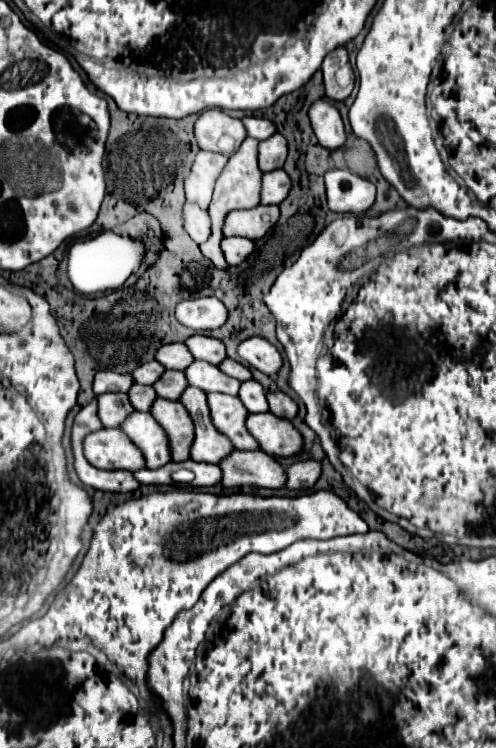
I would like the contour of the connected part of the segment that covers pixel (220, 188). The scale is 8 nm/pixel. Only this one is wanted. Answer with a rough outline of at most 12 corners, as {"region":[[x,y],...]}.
{"region":[[246,138],[216,180],[202,254],[226,270],[220,242],[232,210],[260,204],[258,142]]}

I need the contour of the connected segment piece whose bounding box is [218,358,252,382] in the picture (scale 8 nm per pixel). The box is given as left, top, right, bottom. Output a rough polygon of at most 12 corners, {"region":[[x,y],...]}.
{"region":[[224,360],[218,368],[240,380],[252,380],[250,368],[236,360]]}

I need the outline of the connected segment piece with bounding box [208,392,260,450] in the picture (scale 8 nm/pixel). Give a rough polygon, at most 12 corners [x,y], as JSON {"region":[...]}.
{"region":[[210,392],[212,422],[236,450],[258,450],[238,396]]}

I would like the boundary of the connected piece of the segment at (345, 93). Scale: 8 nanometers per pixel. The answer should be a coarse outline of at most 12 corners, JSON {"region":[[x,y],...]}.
{"region":[[344,46],[322,64],[326,98],[344,102],[354,72]]}

